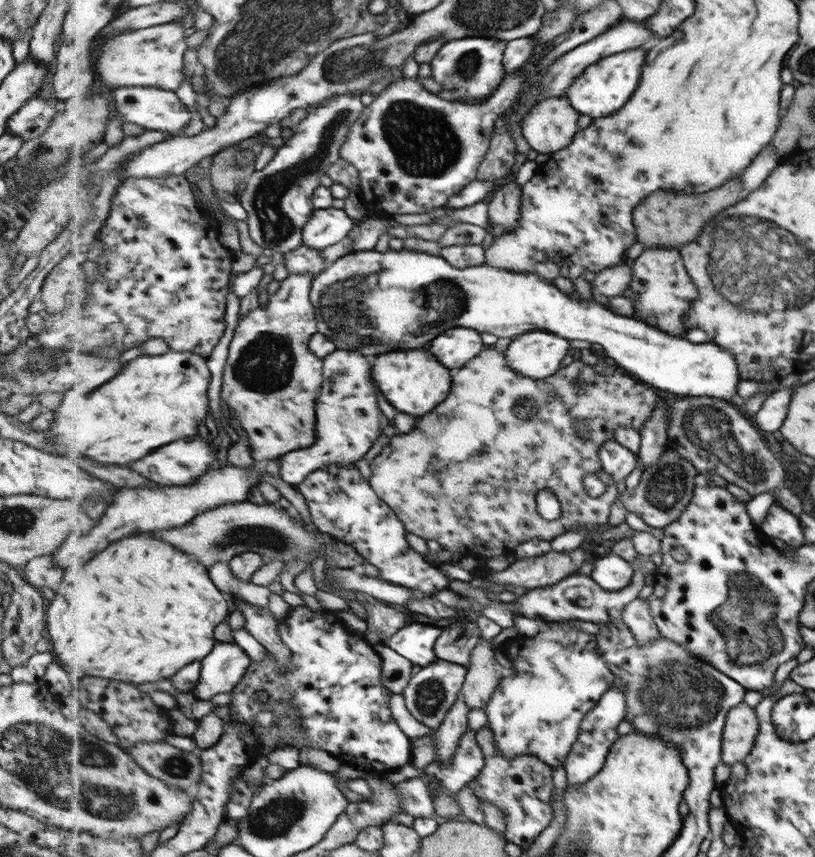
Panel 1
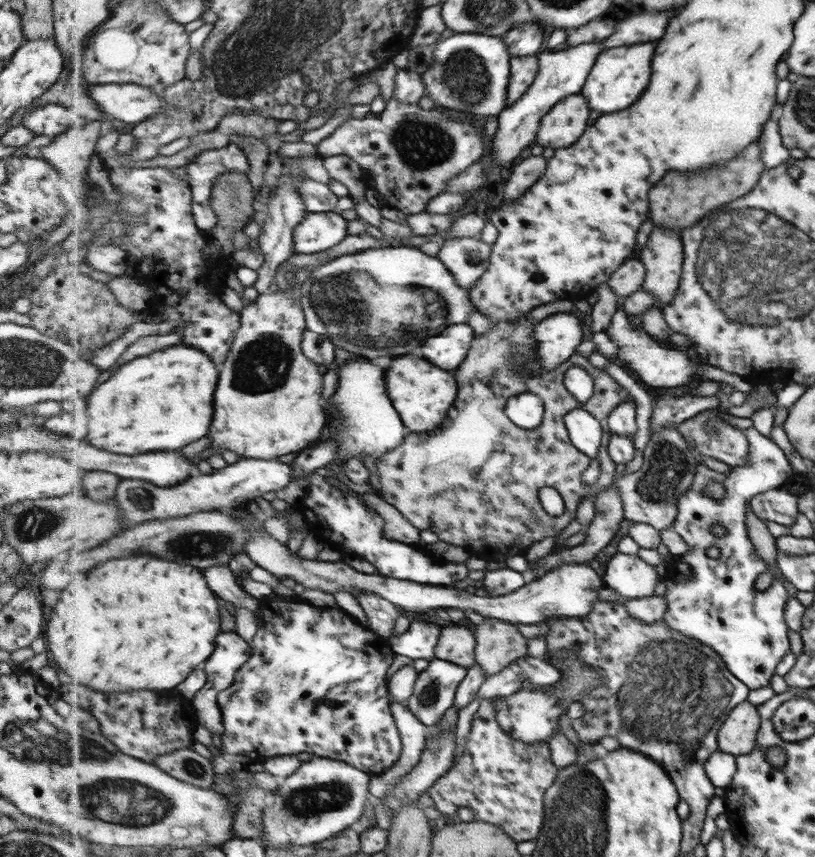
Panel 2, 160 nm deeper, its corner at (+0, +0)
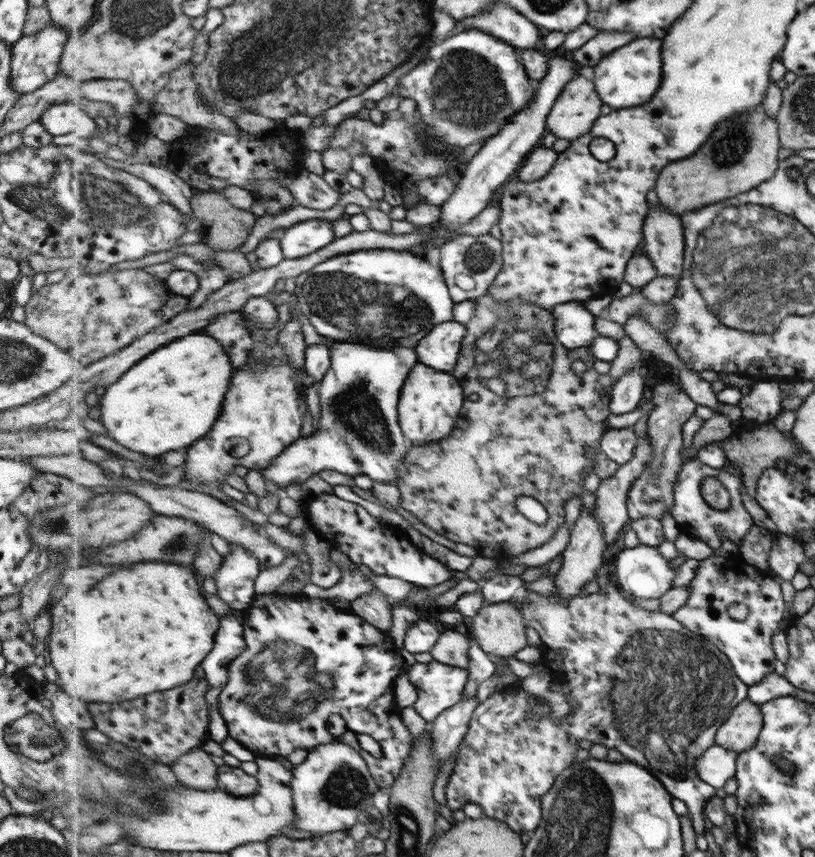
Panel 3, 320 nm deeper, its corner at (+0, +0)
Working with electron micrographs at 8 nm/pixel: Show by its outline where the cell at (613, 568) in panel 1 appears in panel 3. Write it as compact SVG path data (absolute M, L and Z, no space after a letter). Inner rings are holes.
M640 543L635 548L624 547L617 555L616 575L618 585L627 595L637 598L661 598L670 592L673 580L677 578L677 568L671 559L664 557L659 547Z

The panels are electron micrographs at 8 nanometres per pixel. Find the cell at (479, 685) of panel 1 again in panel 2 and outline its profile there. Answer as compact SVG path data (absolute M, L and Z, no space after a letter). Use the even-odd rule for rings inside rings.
M485 616L474 633L476 662L485 669L486 680L529 652L529 639L519 632L515 623Z

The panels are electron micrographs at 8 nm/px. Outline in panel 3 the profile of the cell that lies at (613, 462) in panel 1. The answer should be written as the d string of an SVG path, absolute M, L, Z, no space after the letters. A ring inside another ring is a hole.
M633 428L611 429L603 435L602 452L619 466L627 464L638 445L637 434Z

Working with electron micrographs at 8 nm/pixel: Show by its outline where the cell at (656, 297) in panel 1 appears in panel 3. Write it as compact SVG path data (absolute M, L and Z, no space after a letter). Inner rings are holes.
M660 203L657 206L650 207L650 213L644 226L645 246L644 250L649 258L654 262L657 277L675 278L680 277L685 270L686 261L686 234L682 224L682 216L669 212L665 206Z

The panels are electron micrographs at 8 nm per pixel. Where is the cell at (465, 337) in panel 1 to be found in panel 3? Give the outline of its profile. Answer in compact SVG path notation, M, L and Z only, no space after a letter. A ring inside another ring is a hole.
M455 320L435 325L429 334L417 343L421 363L443 372L452 372L462 354L466 325Z

